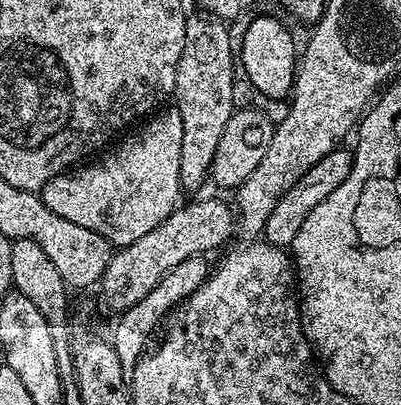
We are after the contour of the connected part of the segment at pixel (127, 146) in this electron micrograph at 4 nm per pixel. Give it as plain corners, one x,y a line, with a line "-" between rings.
177,108
165,109
159,109
153,117
143,121
137,129
130,132
135,134
127,133
115,150
107,149
99,162
71,169
48,180
48,184
40,191
45,206
56,212
56,216
72,220
72,224
80,224
83,228
92,228
92,232
100,232
100,236
104,236
118,248
132,244
139,240
140,236
145,236
152,228
156,228
180,202
180,144
184,144
184,120
180,120

